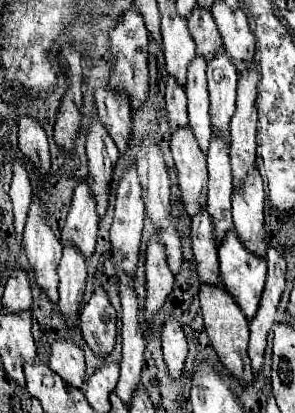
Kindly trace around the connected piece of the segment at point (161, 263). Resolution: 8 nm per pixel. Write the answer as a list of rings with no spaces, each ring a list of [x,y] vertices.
[[[149,241],[145,251],[145,269],[147,269],[147,301],[145,301],[145,321],[151,325],[155,311],[161,309],[163,301],[173,289],[173,273],[167,265],[165,245],[159,241]]]

